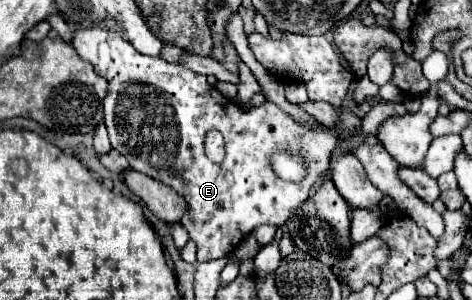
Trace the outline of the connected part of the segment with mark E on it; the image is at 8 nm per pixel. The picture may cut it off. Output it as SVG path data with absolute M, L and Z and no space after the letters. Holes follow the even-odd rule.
M107 18L87 30L73 26L73 48L83 60L91 62L93 70L109 84L103 108L111 146L129 160L133 170L145 172L147 176L171 186L179 196L185 198L187 212L183 214L181 224L187 228L189 238L197 244L197 262L209 262L231 254L237 244L261 224L283 226L285 220L301 206L301 202L305 202L315 180L329 170L331 152L339 142L337 136L325 126L311 128L301 124L273 102L265 102L259 108L243 112L233 100L221 96L215 86L209 86L203 74L197 74L181 64L169 64L161 58L139 54L129 42L121 38L121 32L115 30L115 24L117 22ZM209 130L219 130L225 138L227 156L223 164L211 162L205 154L203 140ZM273 150L301 154L307 162L305 178L301 182L285 182L277 178L271 168Z

